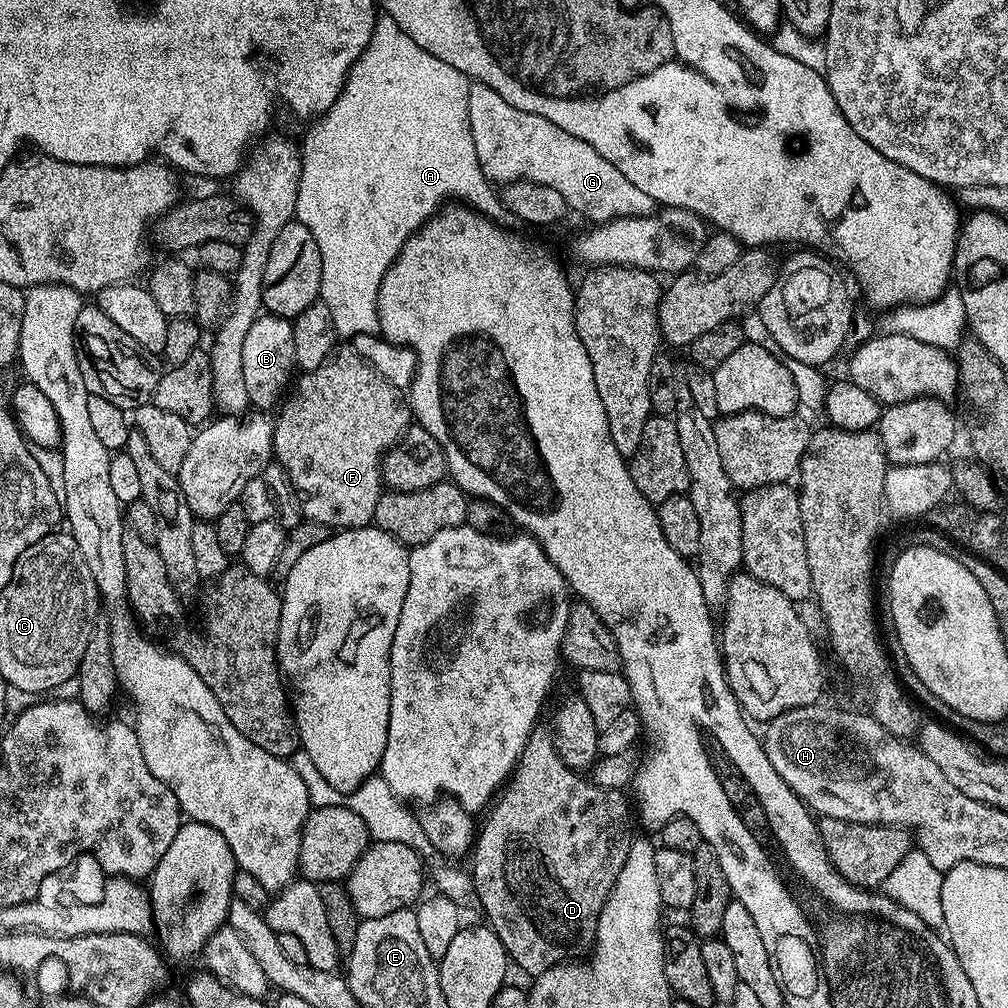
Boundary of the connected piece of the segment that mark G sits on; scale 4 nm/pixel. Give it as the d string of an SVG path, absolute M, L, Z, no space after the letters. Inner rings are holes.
M476 81L468 88L467 110L479 166L489 181L505 184L526 180L550 186L566 199L573 213L582 214L594 224L618 217L648 216L655 211L655 201L634 186L612 162L544 115L518 110L496 91Z

